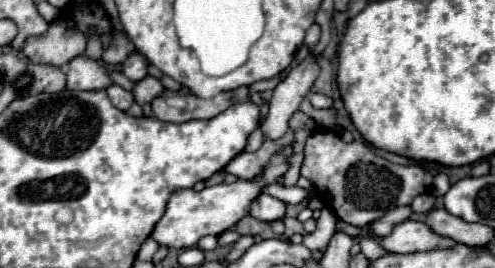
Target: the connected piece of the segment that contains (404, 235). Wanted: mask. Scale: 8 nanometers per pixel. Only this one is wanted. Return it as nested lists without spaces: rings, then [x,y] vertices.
[[[404,220],[402,224],[394,226],[392,232],[386,236],[374,234],[368,226],[364,226],[364,232],[388,252],[426,252],[434,248],[448,248],[454,244],[452,238],[434,234],[430,228],[426,230],[424,222],[416,220]]]

